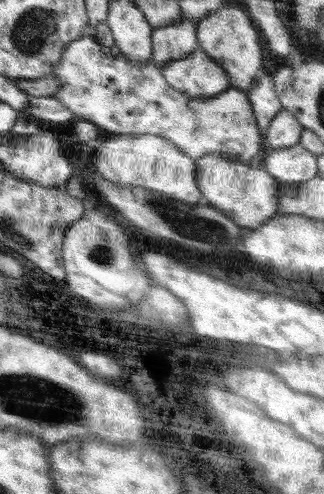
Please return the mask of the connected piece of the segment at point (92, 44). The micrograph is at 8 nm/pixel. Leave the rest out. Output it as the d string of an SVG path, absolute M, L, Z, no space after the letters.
M91 31L81 39L65 45L60 62L52 68L52 78L60 81L62 86L50 96L64 103L64 107L68 107L70 113L74 115L74 120L90 121L98 128L103 128L115 135L158 135L168 139L168 142L176 145L178 151L182 151L193 160L208 154L222 153L240 163L249 164L252 157L257 156L260 151L260 143L264 137L260 134L257 119L246 92L230 87L212 97L189 99L174 87L170 87L152 59L148 59L144 65L136 65L136 63L130 63L123 55L108 56L101 52L97 36Z

